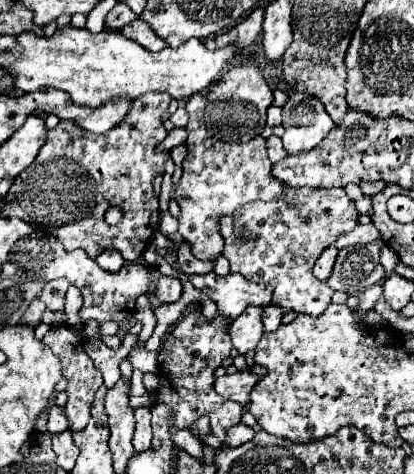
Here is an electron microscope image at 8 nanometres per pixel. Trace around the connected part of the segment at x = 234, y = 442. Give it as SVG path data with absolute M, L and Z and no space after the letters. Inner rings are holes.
M237 423L227 431L227 437L223 439L223 447L239 447L243 443L247 443L249 439L253 439L255 431L249 429L245 423Z

